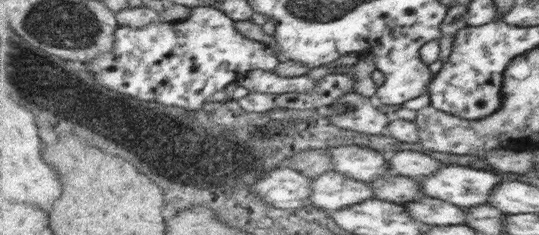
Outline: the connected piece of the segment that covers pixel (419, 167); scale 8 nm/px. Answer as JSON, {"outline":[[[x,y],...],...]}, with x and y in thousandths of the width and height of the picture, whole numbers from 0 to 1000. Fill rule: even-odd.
{"outline":[[[738,643],[722,681],[722,706],[735,740],[764,757],[788,753],[814,728],[822,698],[794,655],[774,643]]]}

